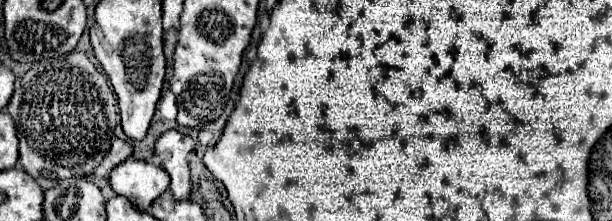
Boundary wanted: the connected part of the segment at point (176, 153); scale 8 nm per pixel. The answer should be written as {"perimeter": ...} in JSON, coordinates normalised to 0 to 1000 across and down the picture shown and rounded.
{"perimeter":[[[291,588],[268,597],[255,643],[255,706],[265,724],[265,760],[278,787],[278,860],[288,887],[288,905],[307,896],[314,860],[310,824],[310,760],[304,706],[314,688],[317,633],[307,606],[297,606]]]}

